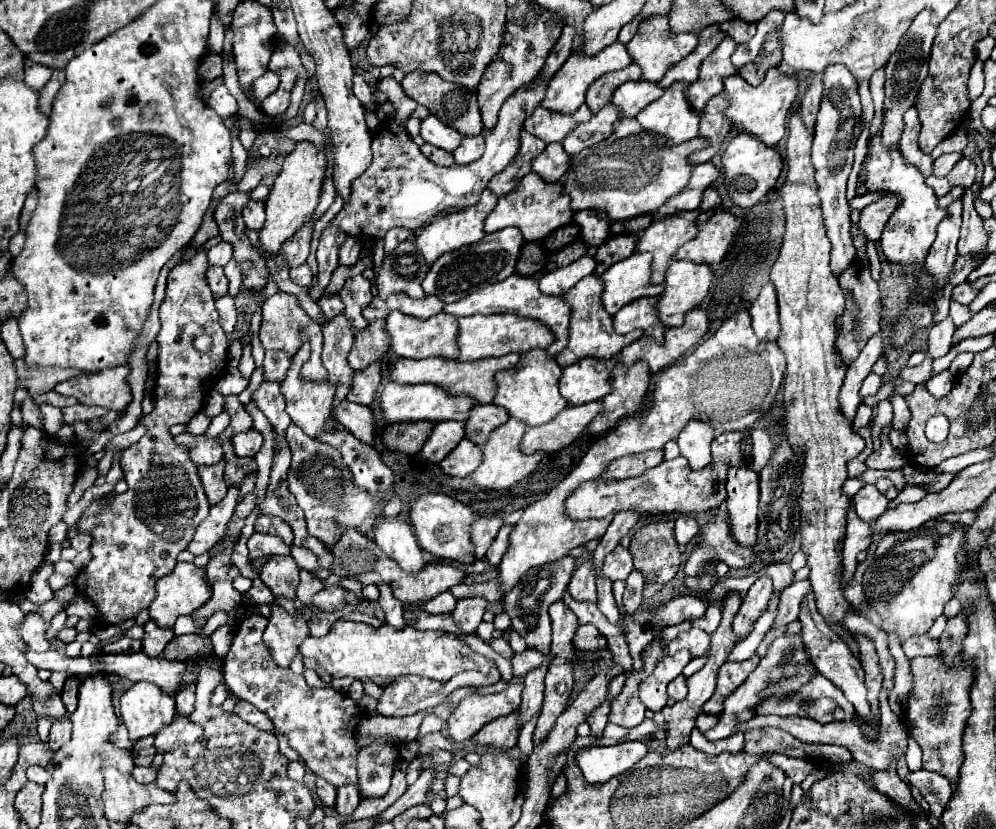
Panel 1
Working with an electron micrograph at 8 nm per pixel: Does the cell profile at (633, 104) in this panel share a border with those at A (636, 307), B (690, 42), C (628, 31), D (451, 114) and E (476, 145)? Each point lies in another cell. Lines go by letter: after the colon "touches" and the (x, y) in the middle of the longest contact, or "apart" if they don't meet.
A: apart
B: touches (649, 81)
C: apart
D: apart
E: apart

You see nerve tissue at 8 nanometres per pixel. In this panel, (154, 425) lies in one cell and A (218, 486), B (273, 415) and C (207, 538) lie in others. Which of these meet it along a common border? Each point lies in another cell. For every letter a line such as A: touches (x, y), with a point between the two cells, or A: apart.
A: touches (203, 486)
B: apart
C: touches (197, 527)

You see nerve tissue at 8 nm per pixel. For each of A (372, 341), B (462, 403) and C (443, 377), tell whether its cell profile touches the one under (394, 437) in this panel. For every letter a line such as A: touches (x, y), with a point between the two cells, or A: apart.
A: apart
B: touches (413, 422)
C: apart

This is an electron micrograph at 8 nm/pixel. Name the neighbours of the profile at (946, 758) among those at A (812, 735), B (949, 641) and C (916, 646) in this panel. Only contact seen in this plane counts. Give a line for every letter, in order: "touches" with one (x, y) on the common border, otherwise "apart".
A: touches (905, 726)
B: touches (945, 664)
C: touches (925, 656)

